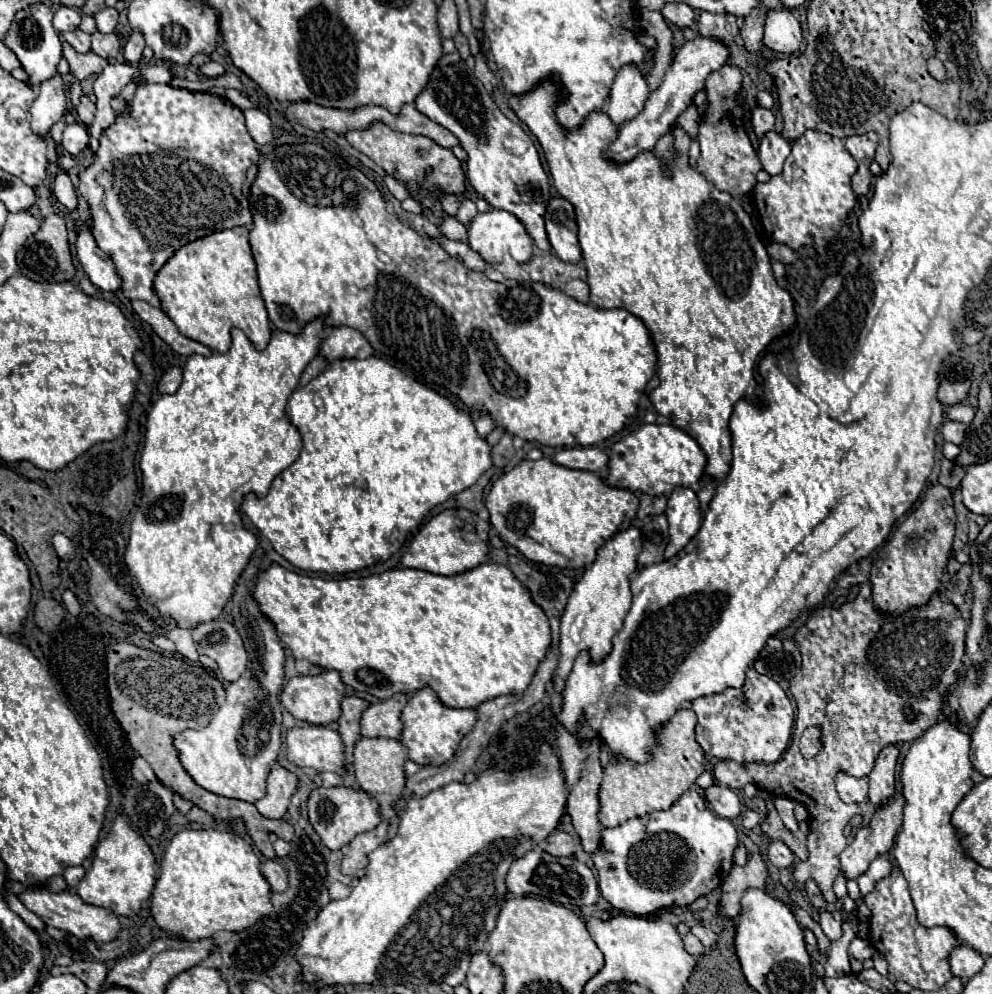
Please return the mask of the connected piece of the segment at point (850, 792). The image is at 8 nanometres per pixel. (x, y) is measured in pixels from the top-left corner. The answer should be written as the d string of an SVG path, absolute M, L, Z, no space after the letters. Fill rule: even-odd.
M837 772L835 784L843 802L867 802L867 778L855 778L847 772Z

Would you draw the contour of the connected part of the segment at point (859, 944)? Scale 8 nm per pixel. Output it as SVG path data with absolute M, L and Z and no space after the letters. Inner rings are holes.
M855 938L855 940L851 942L851 946L849 946L849 956L853 956L853 958L859 960L859 962L871 958L873 952L875 952L875 948L873 948L867 940L861 940L861 938Z

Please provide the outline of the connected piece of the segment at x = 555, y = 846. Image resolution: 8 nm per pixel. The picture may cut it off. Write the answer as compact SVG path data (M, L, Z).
M557 830L553 832L553 836L549 836L543 844L541 844L543 850L547 850L551 856L573 856L575 854L575 842L573 838L563 832L563 830Z

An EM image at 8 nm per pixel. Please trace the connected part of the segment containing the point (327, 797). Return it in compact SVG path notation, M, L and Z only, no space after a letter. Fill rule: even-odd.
M315 788L307 800L307 812L309 812L309 822L313 824L315 832L321 836L321 842L329 850L339 850L345 844L351 842L353 836L373 830L379 822L379 804L373 800L373 796L365 790L355 790L355 788ZM331 804L331 814L325 814L323 808Z

